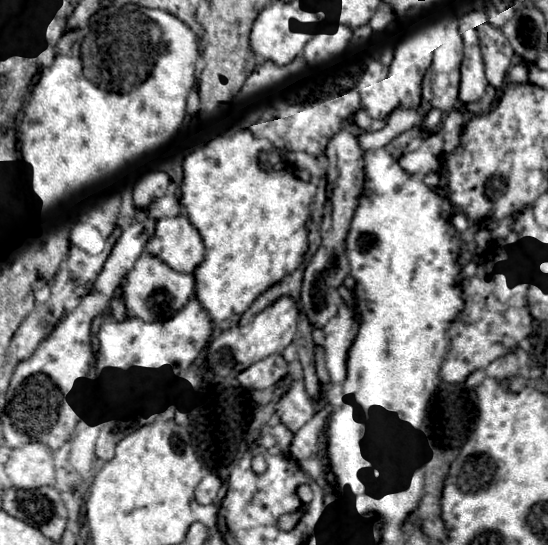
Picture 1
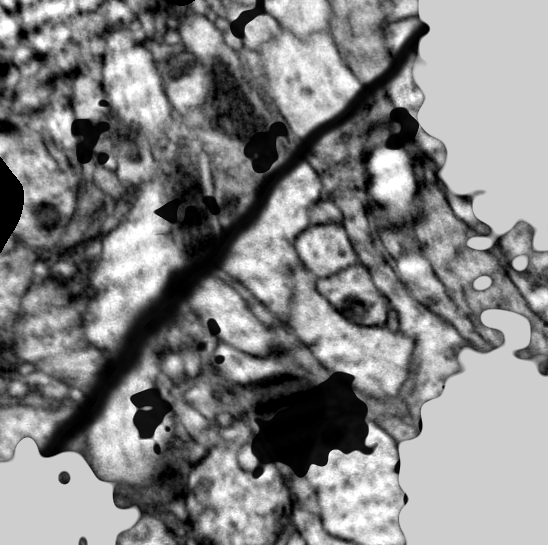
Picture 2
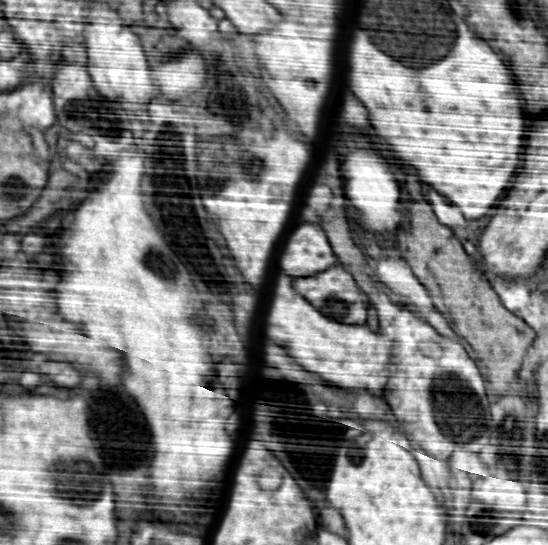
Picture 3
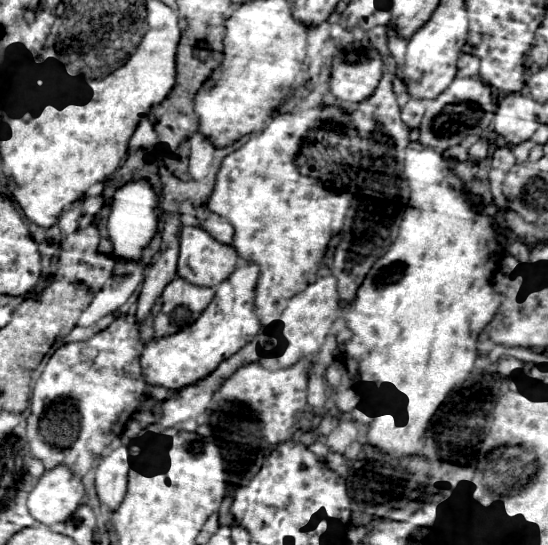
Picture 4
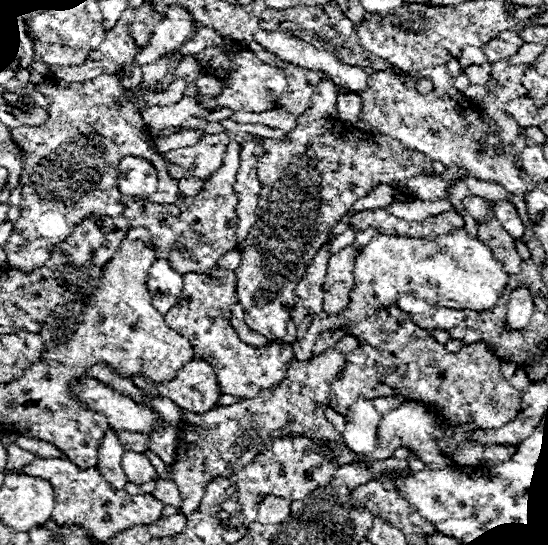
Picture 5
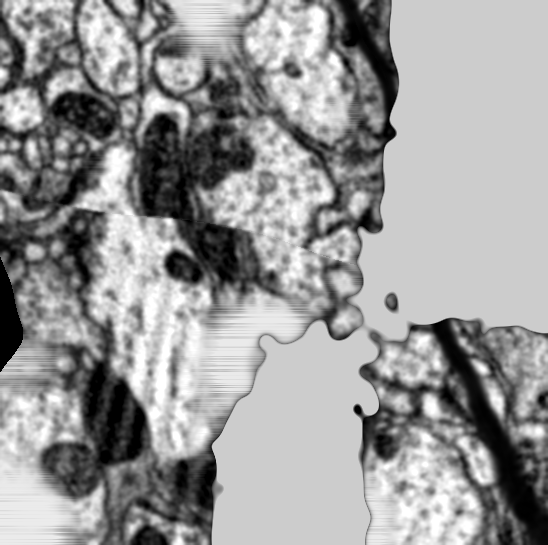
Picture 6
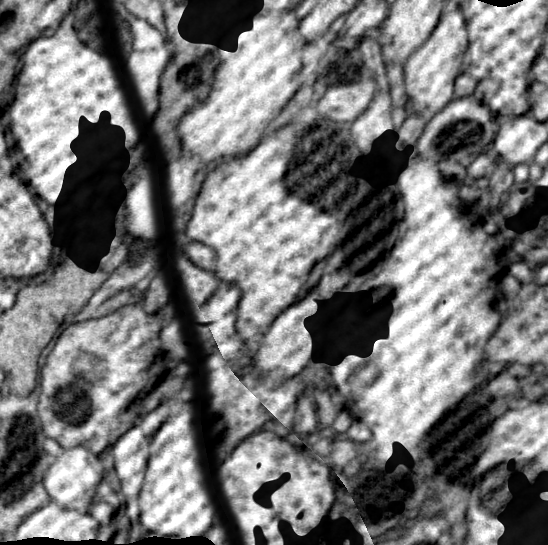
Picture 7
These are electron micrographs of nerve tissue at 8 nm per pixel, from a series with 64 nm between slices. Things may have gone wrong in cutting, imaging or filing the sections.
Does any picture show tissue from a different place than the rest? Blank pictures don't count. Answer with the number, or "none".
5

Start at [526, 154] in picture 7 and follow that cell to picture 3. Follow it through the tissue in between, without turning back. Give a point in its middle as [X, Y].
[32, 104]

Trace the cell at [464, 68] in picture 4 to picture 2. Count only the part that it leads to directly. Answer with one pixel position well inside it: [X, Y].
[92, 67]

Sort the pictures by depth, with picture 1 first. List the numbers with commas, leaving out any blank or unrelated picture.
1, 2, 3, 6, 4, 7

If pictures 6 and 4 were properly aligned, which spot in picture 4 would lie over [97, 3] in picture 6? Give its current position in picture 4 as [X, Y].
[445, 11]

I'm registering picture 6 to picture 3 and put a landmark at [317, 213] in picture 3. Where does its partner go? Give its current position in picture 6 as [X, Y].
[355, 216]

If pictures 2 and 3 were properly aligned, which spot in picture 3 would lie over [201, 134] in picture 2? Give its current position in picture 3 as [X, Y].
[187, 118]

